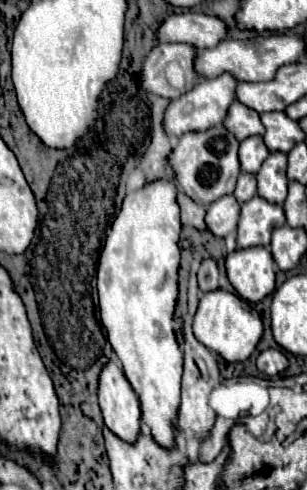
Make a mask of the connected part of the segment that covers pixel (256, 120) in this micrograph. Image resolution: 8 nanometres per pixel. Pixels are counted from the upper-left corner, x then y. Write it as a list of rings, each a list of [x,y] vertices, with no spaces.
[[[241,101],[231,103],[231,109],[227,113],[227,121],[223,125],[227,125],[227,129],[231,129],[231,133],[235,133],[235,137],[239,137],[239,141],[243,141],[249,135],[263,135],[265,133],[265,127],[261,123],[261,113],[243,105]]]

